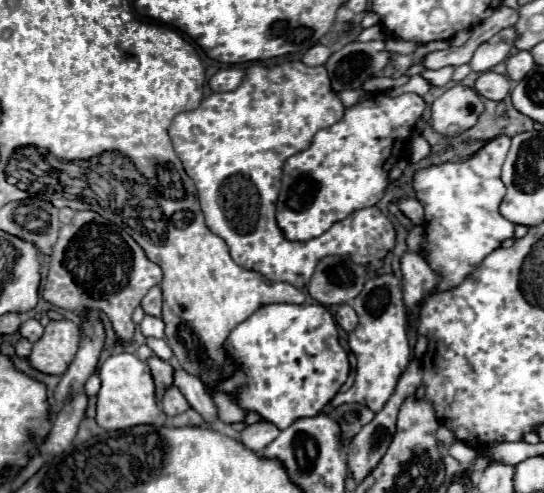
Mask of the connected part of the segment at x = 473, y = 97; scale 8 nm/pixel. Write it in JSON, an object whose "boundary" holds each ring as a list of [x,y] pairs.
{"boundary":[[[456,84],[432,104],[432,128],[444,136],[454,136],[472,128],[482,112],[480,94],[470,86]]]}

